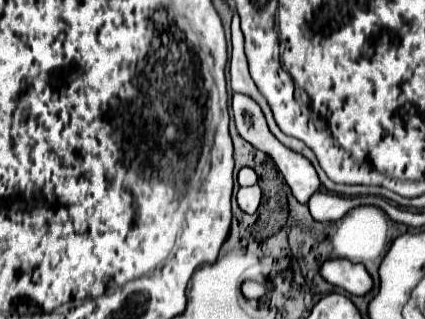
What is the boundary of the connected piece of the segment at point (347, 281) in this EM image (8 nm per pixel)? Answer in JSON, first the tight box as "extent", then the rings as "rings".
{"extent":[319,259,373,295],"rings":[[[329,259],[319,267],[319,273],[327,283],[345,289],[351,295],[365,295],[373,287],[373,279],[365,267],[347,259]]]}

